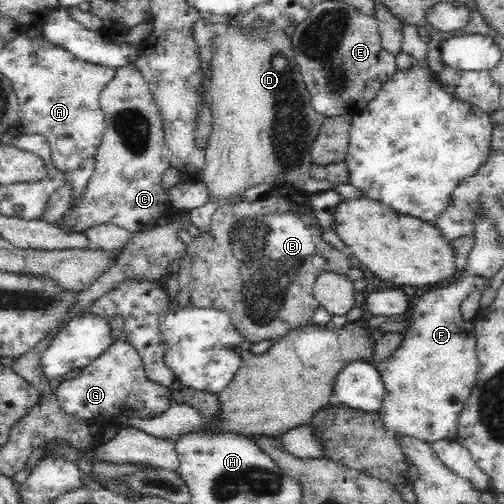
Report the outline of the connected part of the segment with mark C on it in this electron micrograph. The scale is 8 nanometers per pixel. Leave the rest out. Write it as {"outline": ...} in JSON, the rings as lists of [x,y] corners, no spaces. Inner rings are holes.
{"outline":[[[124,64],[114,68],[115,75],[100,92],[99,105],[104,111],[107,127],[97,148],[94,172],[85,188],[84,197],[67,211],[60,221],[61,227],[72,227],[74,232],[84,232],[88,228],[109,223],[139,233],[156,218],[163,218],[168,211],[167,192],[163,188],[163,172],[169,167],[171,150],[165,141],[160,109],[149,91],[143,74],[134,64]]]}

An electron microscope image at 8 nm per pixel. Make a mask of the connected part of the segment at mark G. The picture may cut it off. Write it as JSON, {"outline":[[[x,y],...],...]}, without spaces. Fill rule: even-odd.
{"outline":[[[116,339],[102,355],[85,366],[81,374],[60,381],[53,391],[64,412],[82,420],[98,422],[106,422],[114,416],[154,419],[174,403],[170,389],[148,378],[140,355],[122,339]]]}

